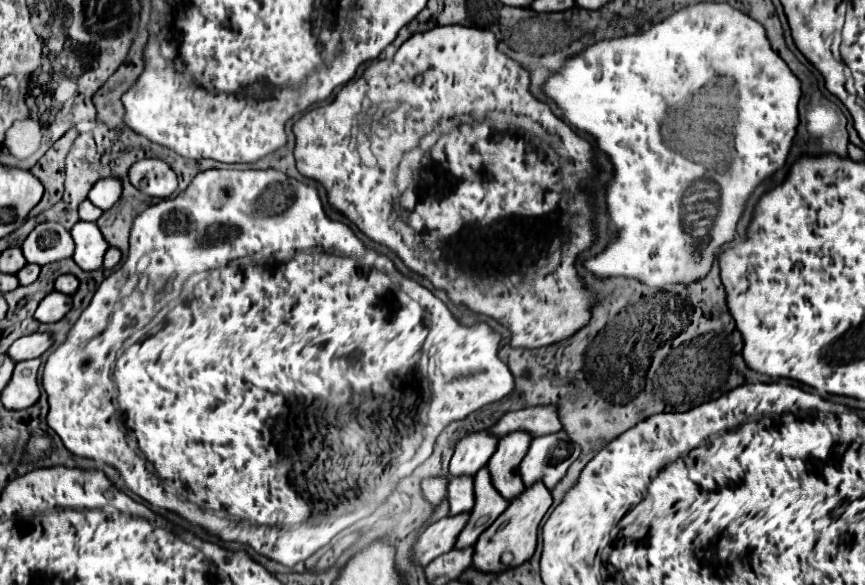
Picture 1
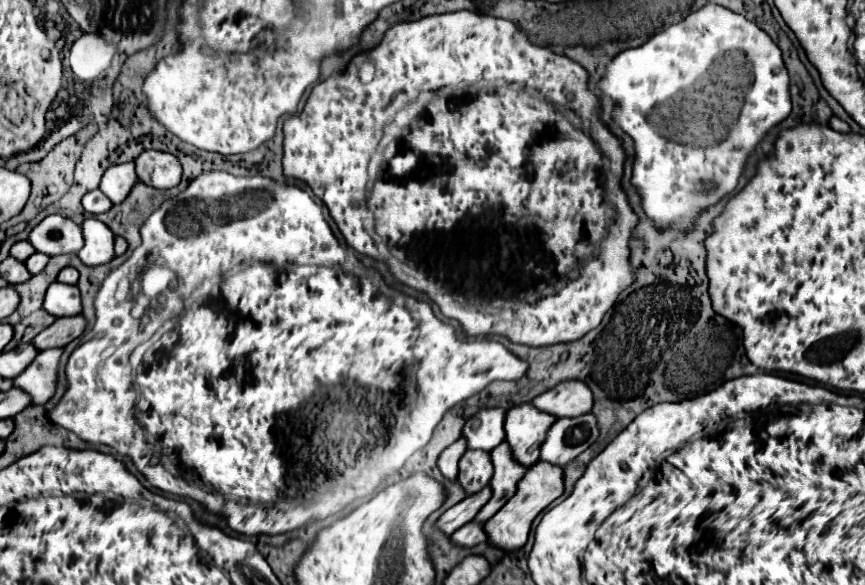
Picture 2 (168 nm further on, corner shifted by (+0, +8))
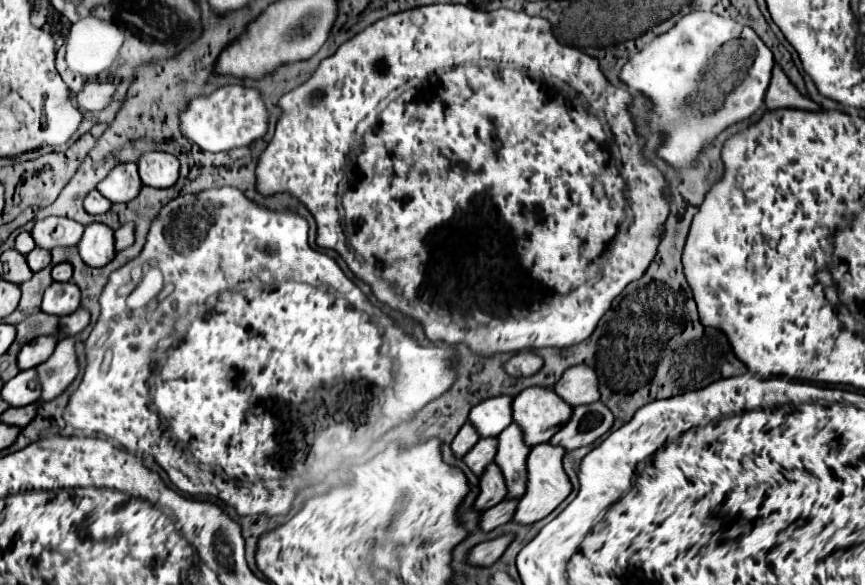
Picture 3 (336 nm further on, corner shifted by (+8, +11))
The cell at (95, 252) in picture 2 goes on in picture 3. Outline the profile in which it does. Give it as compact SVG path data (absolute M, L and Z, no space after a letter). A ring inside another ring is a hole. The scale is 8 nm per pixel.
M90 223L78 243L82 261L90 267L104 267L114 257L114 231L104 223Z

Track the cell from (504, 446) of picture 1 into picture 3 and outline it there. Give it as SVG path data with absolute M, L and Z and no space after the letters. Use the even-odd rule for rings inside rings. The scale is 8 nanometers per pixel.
M528 387L512 401L512 419L522 429L522 437L528 447L546 443L560 429L560 425L564 425L570 419L570 413L572 407L564 405L564 401L560 401L560 397L556 397L552 389L544 387Z

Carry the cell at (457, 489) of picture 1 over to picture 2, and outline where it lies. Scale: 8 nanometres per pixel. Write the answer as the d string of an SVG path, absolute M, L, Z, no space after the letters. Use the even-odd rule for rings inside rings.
M468 450L460 460L458 480L468 494L480 492L492 478L492 460L490 452L484 450Z

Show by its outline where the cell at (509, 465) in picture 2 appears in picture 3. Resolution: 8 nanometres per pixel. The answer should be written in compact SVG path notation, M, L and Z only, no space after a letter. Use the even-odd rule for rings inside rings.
M514 423L498 435L498 451L496 451L494 463L504 473L504 483L508 489L508 495L504 499L516 499L520 497L520 493L524 495L528 453L530 453L530 447L524 447L522 431Z

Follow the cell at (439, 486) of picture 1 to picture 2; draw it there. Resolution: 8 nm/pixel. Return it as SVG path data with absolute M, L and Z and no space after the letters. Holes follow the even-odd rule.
M460 438L460 440L456 440L452 446L448 446L448 448L440 454L440 458L438 458L438 468L442 470L442 474L444 474L446 478L454 480L454 478L458 476L458 460L460 460L460 456L462 456L466 450L468 450L466 438Z

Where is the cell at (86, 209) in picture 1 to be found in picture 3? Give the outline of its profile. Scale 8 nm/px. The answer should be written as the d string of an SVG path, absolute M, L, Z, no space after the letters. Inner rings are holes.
M96 189L90 191L90 193L86 195L86 199L84 199L84 209L86 209L88 213L92 213L92 215L106 213L110 207L112 207L112 203L110 203L106 197L102 197Z

